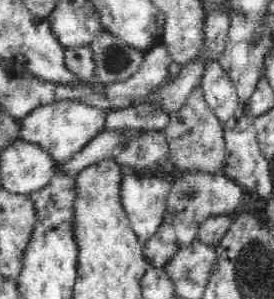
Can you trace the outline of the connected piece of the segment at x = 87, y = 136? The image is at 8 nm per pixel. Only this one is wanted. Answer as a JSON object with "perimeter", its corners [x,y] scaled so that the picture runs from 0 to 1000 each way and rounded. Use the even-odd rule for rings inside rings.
{"perimeter":[[[226,334],[150,351],[77,395],[69,465],[146,485],[212,548],[277,518],[332,465],[380,438],[387,365],[358,365],[292,338]]]}

